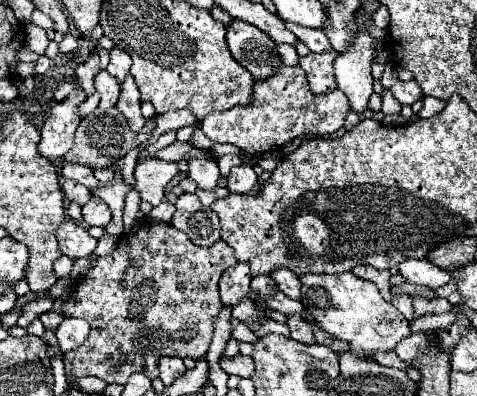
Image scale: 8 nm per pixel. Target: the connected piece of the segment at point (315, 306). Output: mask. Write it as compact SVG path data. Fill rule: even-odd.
M353 272L341 274L309 274L299 278L305 308L311 310L317 324L335 338L341 338L351 344L351 352L357 356L369 356L377 350L393 350L405 336L411 334L407 318L387 302L377 286L369 280L357 278Z

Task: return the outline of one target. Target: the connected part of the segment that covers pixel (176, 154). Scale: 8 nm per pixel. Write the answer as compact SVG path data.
M173 142L169 144L167 148L159 150L153 158L159 158L159 160L167 160L167 162L179 162L179 160L187 160L191 156L197 156L197 154L211 154L209 150L197 150L193 144L189 142Z

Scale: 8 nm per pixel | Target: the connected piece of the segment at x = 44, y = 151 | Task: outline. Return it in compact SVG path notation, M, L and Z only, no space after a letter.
M75 82L75 90L61 102L57 102L49 112L41 126L41 142L39 142L39 154L47 160L59 160L71 150L75 130L81 122L79 116L79 104L87 98L83 88L79 88L79 82Z

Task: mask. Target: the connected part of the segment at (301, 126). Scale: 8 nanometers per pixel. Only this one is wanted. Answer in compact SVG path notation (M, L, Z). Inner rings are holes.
M281 66L271 80L255 80L249 104L235 106L227 112L213 112L203 118L201 130L213 140L233 144L247 154L263 154L291 142L301 134L325 136L337 132L349 112L347 96L337 88L327 94L311 94L301 66Z

